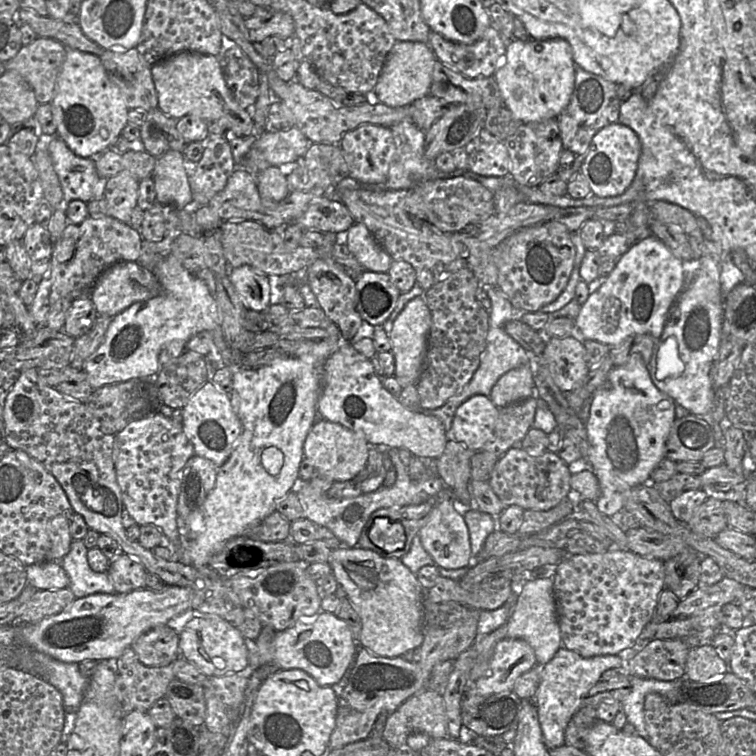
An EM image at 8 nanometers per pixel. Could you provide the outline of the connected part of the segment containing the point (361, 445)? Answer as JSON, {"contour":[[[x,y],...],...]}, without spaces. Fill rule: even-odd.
{"contour":[[[329,420],[316,421],[309,430],[303,445],[304,459],[314,466],[318,473],[333,481],[352,480],[366,469],[369,443],[359,434]]]}

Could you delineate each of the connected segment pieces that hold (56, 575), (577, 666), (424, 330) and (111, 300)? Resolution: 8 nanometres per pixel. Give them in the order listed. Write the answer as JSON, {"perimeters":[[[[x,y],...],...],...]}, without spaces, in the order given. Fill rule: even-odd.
{"perimeters":[[[[58,561],[28,565],[25,570],[27,586],[40,591],[69,588],[69,577]]],[[[560,647],[554,657],[540,666],[540,683],[534,696],[538,720],[547,749],[565,744],[565,730],[572,716],[583,705],[589,690],[601,680],[604,671],[624,665],[624,655],[598,655],[589,658],[565,647]]],[[[422,295],[412,299],[393,323],[390,341],[392,346],[391,352],[395,358],[394,376],[403,388],[408,385],[415,385],[420,377],[425,360],[431,323],[431,312]]],[[[118,262],[107,268],[95,281],[89,296],[100,315],[114,317],[136,302],[146,301],[161,292],[160,284],[151,271],[139,262]]]]}

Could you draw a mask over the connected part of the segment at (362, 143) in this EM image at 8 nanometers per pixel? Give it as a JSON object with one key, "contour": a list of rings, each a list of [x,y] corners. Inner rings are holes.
{"contour":[[[363,124],[348,131],[343,136],[339,146],[349,168],[349,177],[361,184],[385,183],[391,165],[400,157],[399,143],[391,129],[375,124]]]}

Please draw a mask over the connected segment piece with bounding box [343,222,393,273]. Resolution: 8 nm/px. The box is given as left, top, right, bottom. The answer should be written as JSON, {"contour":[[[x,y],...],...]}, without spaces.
{"contour":[[[354,222],[343,234],[343,242],[365,270],[388,272],[393,259],[364,224]]]}

